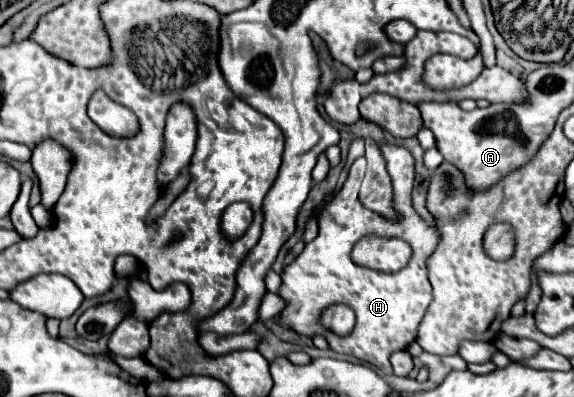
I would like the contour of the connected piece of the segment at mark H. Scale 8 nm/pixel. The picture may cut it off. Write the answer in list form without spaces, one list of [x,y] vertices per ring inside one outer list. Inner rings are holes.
[[[384,142],[380,146],[380,152],[386,160],[388,174],[392,176],[394,184],[394,202],[398,212],[402,212],[402,220],[392,222],[382,218],[376,212],[370,212],[364,208],[358,200],[360,182],[366,170],[366,160],[358,158],[348,178],[342,186],[342,190],[324,206],[318,226],[318,236],[306,244],[306,248],[300,252],[300,256],[284,268],[282,272],[282,288],[278,294],[288,302],[288,306],[282,312],[282,324],[288,328],[294,328],[298,334],[314,336],[322,334],[330,348],[334,352],[360,358],[376,368],[380,368],[384,374],[392,374],[392,366],[388,362],[390,354],[396,350],[406,350],[414,340],[418,326],[426,314],[426,308],[432,302],[432,286],[428,282],[426,272],[426,260],[432,256],[434,248],[438,246],[438,230],[424,222],[420,214],[412,206],[412,186],[414,186],[414,158],[404,146],[388,144]],[[366,234],[378,234],[388,238],[402,238],[412,246],[412,258],[410,262],[394,274],[370,274],[368,268],[354,266],[350,260],[352,246]],[[332,304],[346,304],[354,308],[356,324],[354,324],[354,336],[338,336],[326,330],[320,324],[320,314],[326,306]]]

